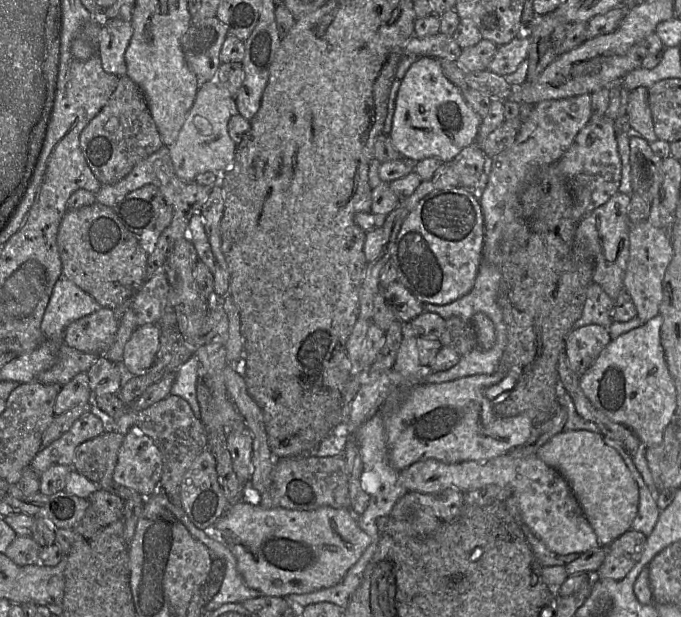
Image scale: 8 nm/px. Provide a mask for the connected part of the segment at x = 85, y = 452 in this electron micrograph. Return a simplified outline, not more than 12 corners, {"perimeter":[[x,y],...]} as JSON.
{"perimeter":[[106,430],[80,444],[71,467],[112,481],[124,434]]}

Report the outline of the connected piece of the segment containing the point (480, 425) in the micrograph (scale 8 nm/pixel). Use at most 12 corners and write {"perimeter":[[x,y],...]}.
{"perimeter":[[410,322],[394,369],[412,386],[385,419],[401,472],[436,459],[487,461],[529,439],[525,413],[485,395],[509,372],[421,378]]}

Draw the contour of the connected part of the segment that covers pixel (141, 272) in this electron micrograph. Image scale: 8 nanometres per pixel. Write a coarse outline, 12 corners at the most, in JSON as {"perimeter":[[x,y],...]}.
{"perimeter":[[112,207],[67,211],[62,277],[117,311],[149,249]]}

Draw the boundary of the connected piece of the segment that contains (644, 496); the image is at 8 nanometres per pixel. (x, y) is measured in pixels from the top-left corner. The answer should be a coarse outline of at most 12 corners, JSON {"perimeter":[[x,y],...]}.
{"perimeter":[[603,435],[605,444],[622,456],[638,485],[639,506],[631,529],[648,537],[661,513],[630,453]]}

